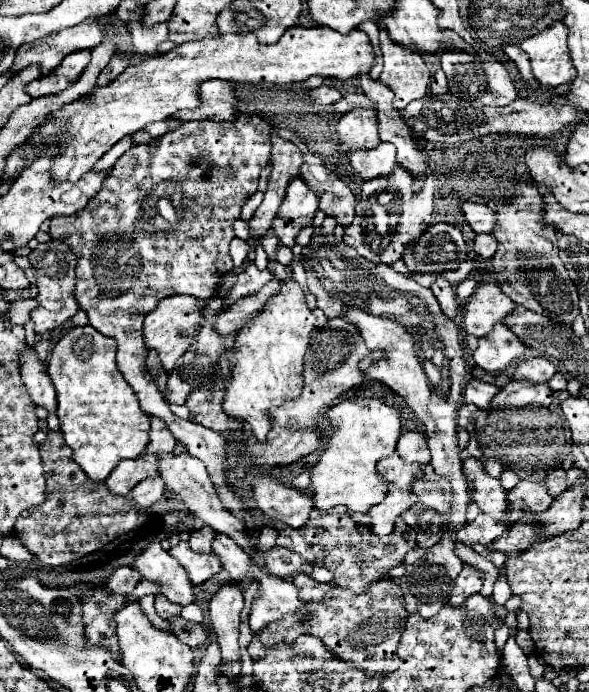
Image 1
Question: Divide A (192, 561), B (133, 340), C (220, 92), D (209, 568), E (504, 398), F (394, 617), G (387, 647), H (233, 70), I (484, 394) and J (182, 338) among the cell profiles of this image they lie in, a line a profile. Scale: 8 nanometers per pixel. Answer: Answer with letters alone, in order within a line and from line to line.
A D
B
C
E
F G
H
I
J

